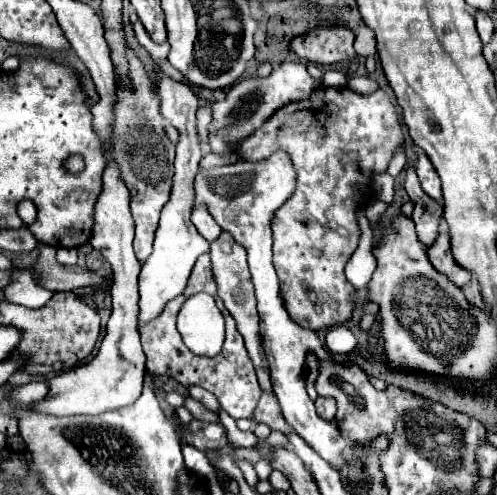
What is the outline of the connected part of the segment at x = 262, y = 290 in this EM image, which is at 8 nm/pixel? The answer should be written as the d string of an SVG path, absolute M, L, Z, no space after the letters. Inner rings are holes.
M278 150L270 158L264 158L264 160L256 160L256 162L242 160L230 166L214 168L210 170L208 180L206 180L206 174L198 176L194 184L194 190L196 190L194 204L206 204L214 220L220 224L220 228L228 230L232 238L238 244L242 244L248 252L252 284L256 288L256 300L258 300L262 344L264 344L266 358L270 362L272 388L282 406L284 418L292 424L296 434L300 434L308 442L312 450L316 450L334 470L342 472L348 468L346 458L344 458L344 446L348 442L332 422L316 414L314 402L306 394L306 378L302 374L306 350L312 350L320 360L326 360L332 354L322 346L316 332L300 328L288 316L278 294L280 280L272 264L272 228L270 228L272 216L290 198L294 188L296 188L296 170L292 166L292 160L288 158L288 152Z

